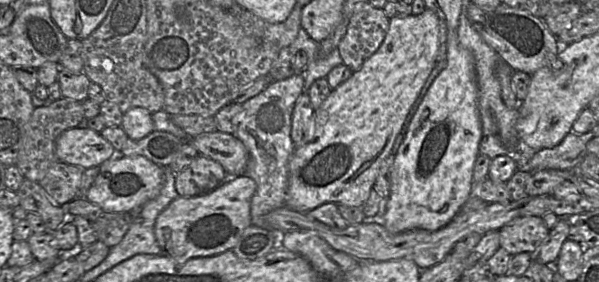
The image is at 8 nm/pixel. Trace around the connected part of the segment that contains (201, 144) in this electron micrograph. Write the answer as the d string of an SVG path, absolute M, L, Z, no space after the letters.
M215 131L190 138L189 141L200 155L221 164L228 175L245 174L249 152L232 134Z

